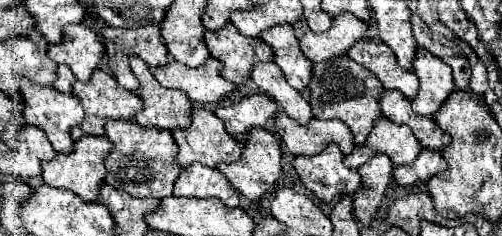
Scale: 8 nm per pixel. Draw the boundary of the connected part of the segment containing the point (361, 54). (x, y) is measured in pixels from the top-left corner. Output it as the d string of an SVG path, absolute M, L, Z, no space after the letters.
M373 39L359 41L349 49L347 55L355 63L373 71L385 89L397 89L411 101L417 95L419 79L415 77L415 73L399 67L395 53L391 53L391 49L383 45L383 41L373 41Z

